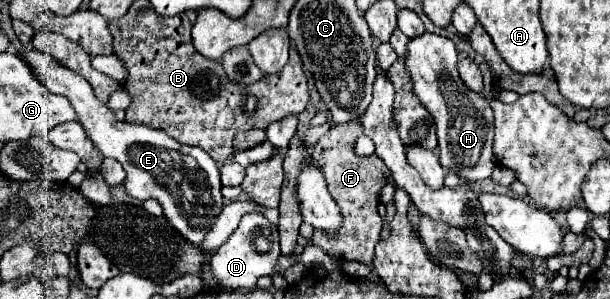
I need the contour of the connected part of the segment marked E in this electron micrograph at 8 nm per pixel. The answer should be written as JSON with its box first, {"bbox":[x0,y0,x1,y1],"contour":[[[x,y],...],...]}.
{"bbox":[23,48,223,246],"contour":[[[31,48],[23,54],[23,60],[33,68],[33,72],[51,92],[61,94],[71,102],[81,126],[85,128],[95,148],[103,156],[117,158],[123,164],[123,170],[127,174],[123,182],[125,192],[141,202],[155,198],[163,206],[163,212],[171,226],[185,240],[197,246],[203,244],[203,236],[207,236],[211,224],[215,224],[215,214],[223,210],[221,180],[215,160],[203,148],[179,144],[161,130],[149,128],[145,124],[119,122],[115,114],[95,98],[93,88],[83,76],[69,72],[57,60],[51,60],[51,56],[45,56],[43,52]]]}

